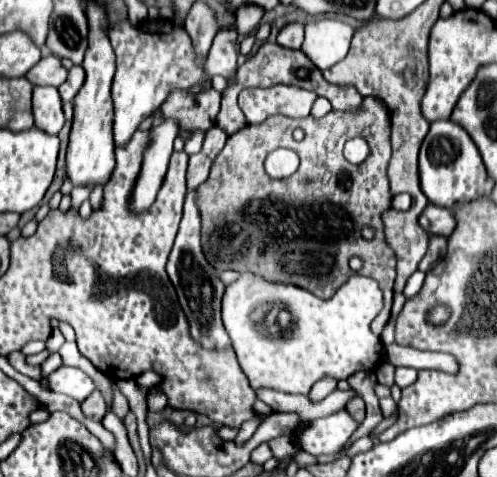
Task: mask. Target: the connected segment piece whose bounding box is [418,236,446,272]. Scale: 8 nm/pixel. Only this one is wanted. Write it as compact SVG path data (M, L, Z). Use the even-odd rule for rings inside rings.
M430 236L428 252L426 252L424 260L420 260L418 270L428 272L428 270L432 268L432 264L436 264L436 262L442 258L444 252L446 252L446 238L444 238L444 236Z

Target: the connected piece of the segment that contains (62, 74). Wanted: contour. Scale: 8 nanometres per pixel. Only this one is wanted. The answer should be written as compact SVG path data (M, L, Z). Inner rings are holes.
M46 56L42 58L28 74L26 78L34 86L60 86L68 76L68 70L60 64L58 56Z

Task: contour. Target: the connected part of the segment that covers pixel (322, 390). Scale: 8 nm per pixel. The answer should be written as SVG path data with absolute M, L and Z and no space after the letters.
M322 378L322 380L312 388L312 392L308 394L308 398L310 398L310 400L322 400L326 394L330 394L330 392L334 392L334 390L336 390L336 380Z

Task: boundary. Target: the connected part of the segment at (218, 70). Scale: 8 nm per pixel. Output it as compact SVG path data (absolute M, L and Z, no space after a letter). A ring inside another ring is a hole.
M236 24L223 28L216 34L205 64L206 78L211 80L215 75L224 76L226 80L234 78L239 55L237 38Z

